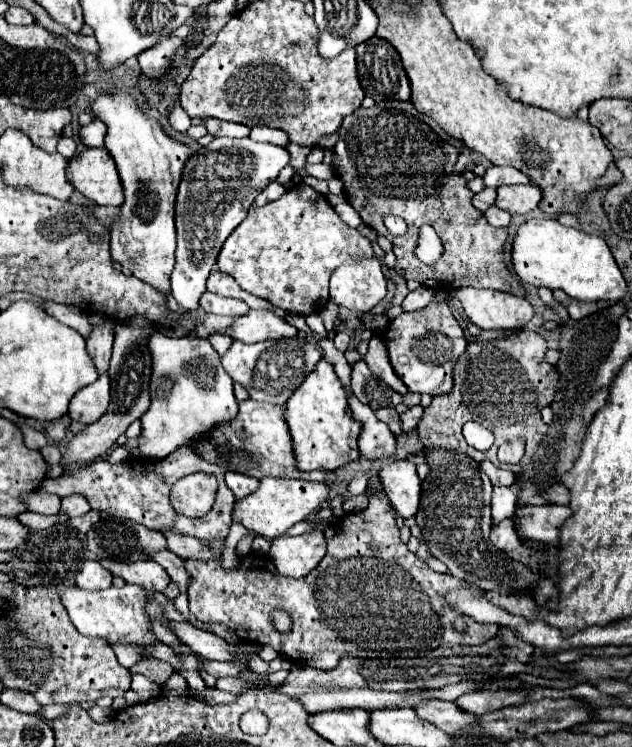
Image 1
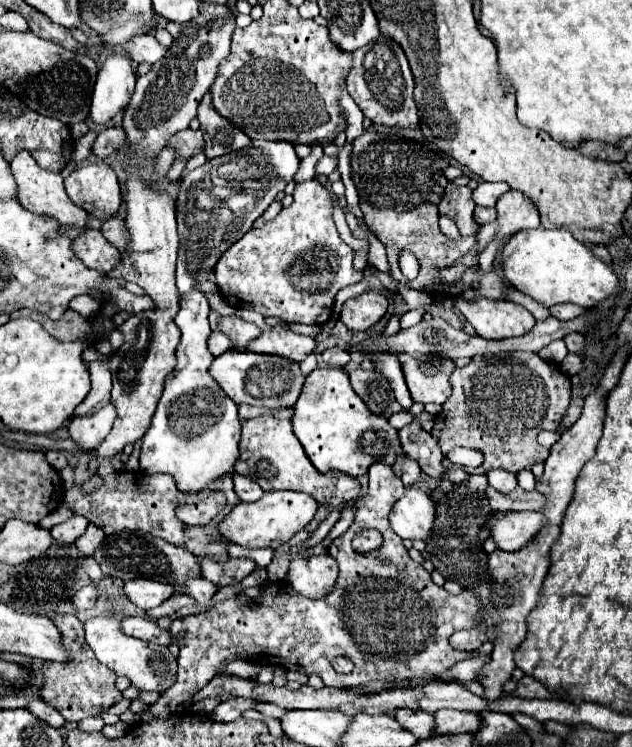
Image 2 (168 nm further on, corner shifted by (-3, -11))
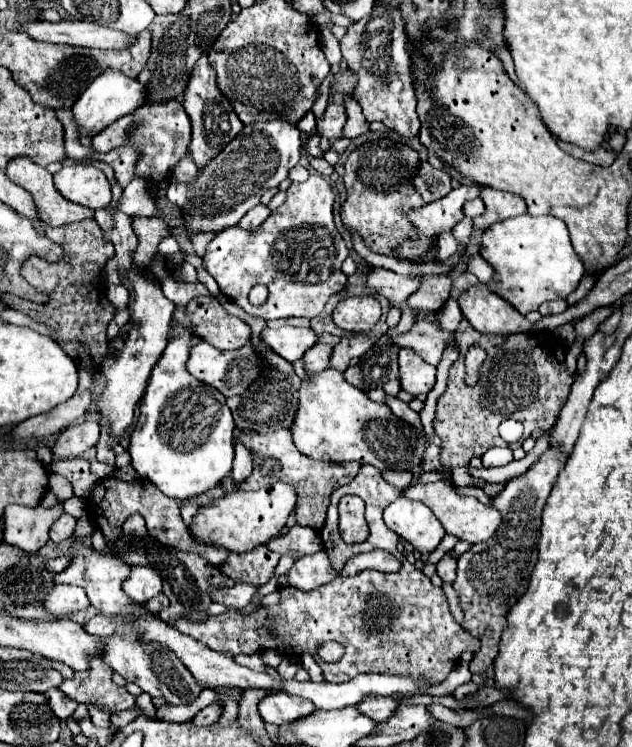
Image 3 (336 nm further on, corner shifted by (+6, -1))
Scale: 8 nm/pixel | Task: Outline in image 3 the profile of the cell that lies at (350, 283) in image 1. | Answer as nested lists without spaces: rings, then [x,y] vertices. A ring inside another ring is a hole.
[[[349,297],[333,309],[333,323],[349,333],[369,333],[381,317],[381,305],[375,297]]]

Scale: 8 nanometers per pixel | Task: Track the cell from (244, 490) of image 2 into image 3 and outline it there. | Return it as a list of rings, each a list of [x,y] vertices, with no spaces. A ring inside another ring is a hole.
[[[239,441],[235,443],[235,463],[233,463],[233,481],[245,481],[251,475],[253,469],[253,453],[249,453],[249,449],[245,449],[245,445],[241,445]]]

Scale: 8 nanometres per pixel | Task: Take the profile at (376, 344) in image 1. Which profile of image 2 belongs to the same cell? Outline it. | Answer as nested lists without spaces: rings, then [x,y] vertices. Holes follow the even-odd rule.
[[[382,353],[382,355],[374,361],[374,371],[382,373],[382,375],[388,379],[388,383],[390,383],[394,395],[396,395],[396,401],[398,401],[404,409],[410,409],[414,401],[412,401],[412,397],[410,397],[410,393],[408,393],[408,387],[406,387],[406,383],[404,383],[404,375],[402,375],[402,369],[400,369],[398,357],[396,357],[396,355],[390,355],[390,353]]]

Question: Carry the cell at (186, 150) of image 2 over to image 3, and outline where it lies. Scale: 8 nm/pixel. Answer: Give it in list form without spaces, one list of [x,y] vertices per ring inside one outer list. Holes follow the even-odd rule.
[[[165,101],[165,105],[145,105],[137,109],[133,115],[121,117],[113,125],[109,125],[105,131],[97,133],[91,143],[97,153],[109,153],[125,145],[125,141],[127,145],[133,145],[133,149],[139,151],[137,169],[143,169],[143,171],[137,171],[135,177],[161,183],[171,177],[171,169],[187,153],[187,147],[191,141],[191,121],[179,101]]]

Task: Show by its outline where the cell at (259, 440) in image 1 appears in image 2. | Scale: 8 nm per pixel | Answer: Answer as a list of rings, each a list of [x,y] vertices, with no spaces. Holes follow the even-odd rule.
[[[262,415],[256,419],[248,419],[242,423],[242,439],[240,439],[240,457],[234,465],[234,473],[246,475],[254,479],[264,491],[302,491],[312,495],[318,503],[328,503],[332,507],[340,507],[352,499],[360,497],[360,483],[344,473],[318,473],[296,435],[292,433],[290,419],[276,419],[272,415]]]

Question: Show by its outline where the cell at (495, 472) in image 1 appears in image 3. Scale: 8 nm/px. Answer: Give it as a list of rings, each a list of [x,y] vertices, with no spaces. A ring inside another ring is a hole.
[[[493,447],[481,459],[483,467],[503,467],[513,461],[513,451],[509,447]]]

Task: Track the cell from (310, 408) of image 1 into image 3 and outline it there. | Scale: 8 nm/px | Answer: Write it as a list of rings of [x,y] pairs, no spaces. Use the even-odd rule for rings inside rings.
[[[325,369],[309,375],[309,381],[299,389],[299,409],[291,427],[297,449],[319,461],[359,461],[377,467],[379,471],[419,471],[429,443],[425,433],[419,433],[409,423],[391,413],[385,403],[371,401],[361,389],[349,385],[343,373]]]

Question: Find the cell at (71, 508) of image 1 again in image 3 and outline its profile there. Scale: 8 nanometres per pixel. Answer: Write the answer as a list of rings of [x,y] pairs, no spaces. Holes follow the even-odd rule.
[[[63,513],[61,519],[57,519],[51,527],[51,541],[61,543],[61,541],[69,539],[73,535],[73,529],[75,529],[75,517]]]

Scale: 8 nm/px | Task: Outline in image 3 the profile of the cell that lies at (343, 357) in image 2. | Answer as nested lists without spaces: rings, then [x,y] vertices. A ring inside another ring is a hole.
[[[323,343],[313,345],[313,347],[303,355],[303,369],[305,369],[307,373],[311,373],[311,375],[323,371],[323,369],[329,365],[331,349],[333,349],[333,347],[323,345]]]

